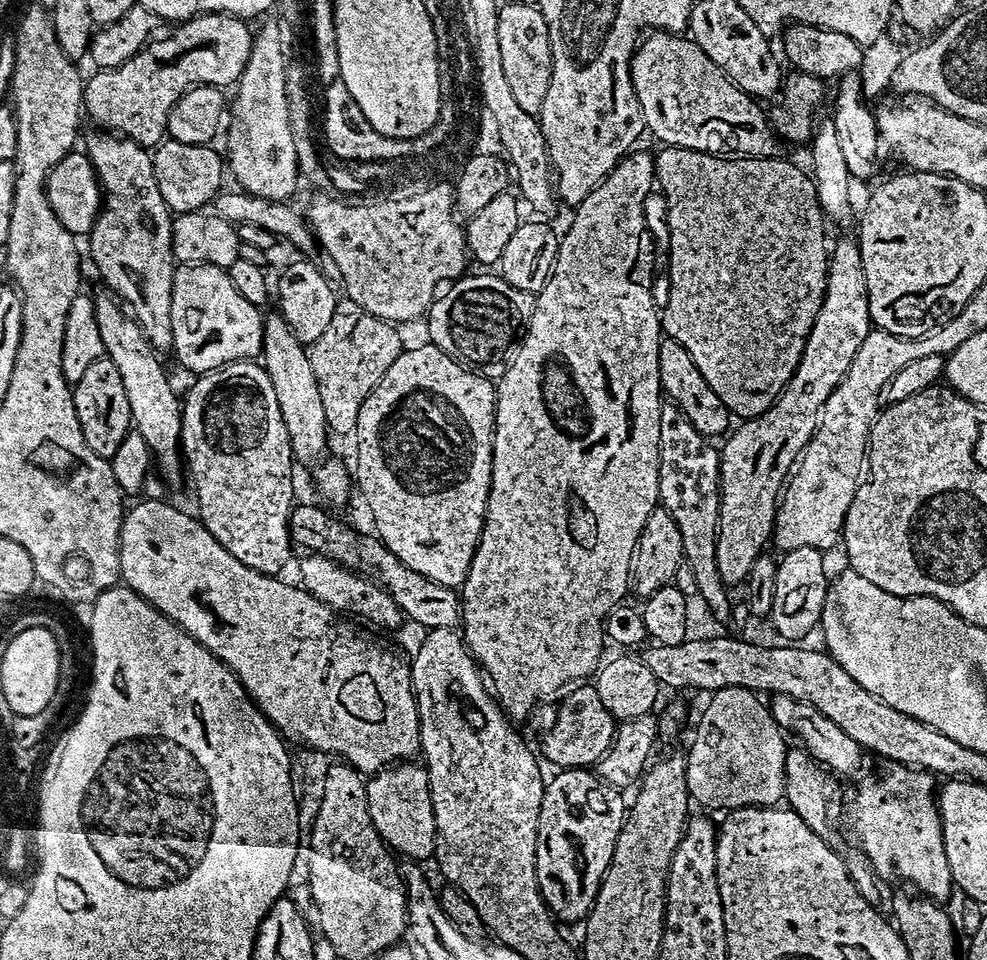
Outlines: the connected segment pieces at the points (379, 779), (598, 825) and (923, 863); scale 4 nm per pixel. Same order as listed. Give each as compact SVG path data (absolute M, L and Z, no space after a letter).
M406 762L401 766L390 766L378 772L368 780L368 797L370 798L370 818L378 830L378 834L384 839L385 844L393 853L401 857L409 856L409 861L423 862L438 852L438 833L432 792L428 783L427 767L420 768L416 762Z
M566 768L557 771L557 776L553 780L551 778L547 785L546 831L543 833L540 853L537 856L537 880L548 911L560 922L583 921L595 907L600 887L605 882L609 868L617 859L618 845L630 816L629 805L626 800L624 804L624 796L620 793L623 791L603 775L595 776L594 773L595 771L586 768Z
M892 766L881 780L868 784L856 796L856 836L872 868L884 880L905 880L917 893L944 902L952 892L952 860L944 845L944 820L936 809L936 780L931 772Z

